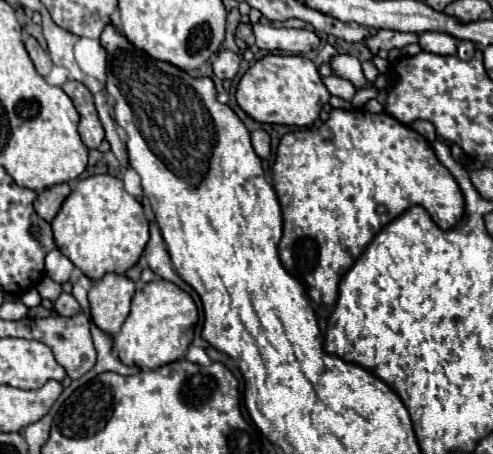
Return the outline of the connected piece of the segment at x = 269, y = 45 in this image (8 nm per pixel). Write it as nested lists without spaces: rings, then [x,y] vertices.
[[[256,23],[256,46],[264,50],[284,50],[290,54],[306,54],[312,48],[316,50],[320,38],[310,30],[294,30],[294,28],[274,28],[268,24]]]

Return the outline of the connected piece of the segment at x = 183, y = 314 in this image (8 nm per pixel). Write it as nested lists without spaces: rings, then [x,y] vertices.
[[[154,280],[140,288],[132,300],[132,310],[122,324],[122,330],[114,336],[114,350],[118,358],[128,366],[142,370],[160,368],[164,364],[182,360],[194,338],[194,326],[198,322],[198,308],[190,294],[168,280]]]

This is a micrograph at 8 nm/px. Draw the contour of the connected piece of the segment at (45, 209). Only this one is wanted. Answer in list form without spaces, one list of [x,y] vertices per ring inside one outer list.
[[[56,184],[56,186],[52,186],[52,188],[44,190],[44,192],[40,192],[38,198],[36,198],[36,204],[34,204],[36,214],[38,214],[42,220],[52,222],[68,194],[70,194],[70,186],[68,186],[68,184]]]

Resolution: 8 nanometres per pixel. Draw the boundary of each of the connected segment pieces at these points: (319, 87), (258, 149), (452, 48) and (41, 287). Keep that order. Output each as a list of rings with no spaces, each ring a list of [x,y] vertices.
[[[268,54],[248,68],[236,90],[238,106],[248,116],[258,122],[288,126],[312,126],[328,98],[330,92],[324,86],[316,64],[304,56]]]
[[[256,130],[252,134],[252,146],[254,146],[254,152],[260,158],[268,158],[270,156],[270,136],[264,130]]]
[[[422,32],[418,44],[424,52],[448,56],[448,54],[456,54],[458,40],[450,34],[444,34],[444,32]]]
[[[42,278],[40,280],[40,284],[36,286],[36,290],[40,292],[40,296],[42,298],[46,298],[46,300],[50,300],[50,302],[56,302],[56,298],[60,296],[60,292],[62,292],[62,288],[60,288],[60,284],[58,282],[54,282],[52,278]]]

